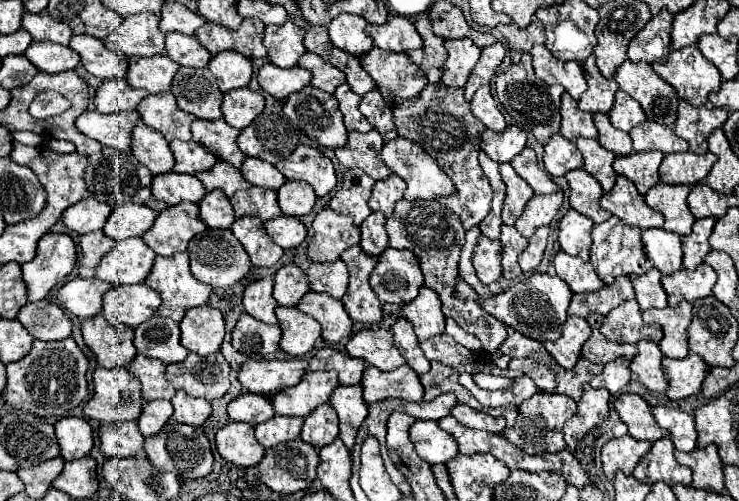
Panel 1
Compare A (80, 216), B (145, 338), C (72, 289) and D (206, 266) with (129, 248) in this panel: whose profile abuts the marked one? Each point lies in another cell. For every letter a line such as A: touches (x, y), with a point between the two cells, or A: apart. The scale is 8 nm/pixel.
A: apart
B: apart
C: touches (103, 280)
D: apart

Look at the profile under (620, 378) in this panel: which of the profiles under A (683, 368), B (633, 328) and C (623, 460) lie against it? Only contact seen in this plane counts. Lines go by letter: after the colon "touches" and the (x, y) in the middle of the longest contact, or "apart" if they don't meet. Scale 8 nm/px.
A: apart
B: apart
C: apart

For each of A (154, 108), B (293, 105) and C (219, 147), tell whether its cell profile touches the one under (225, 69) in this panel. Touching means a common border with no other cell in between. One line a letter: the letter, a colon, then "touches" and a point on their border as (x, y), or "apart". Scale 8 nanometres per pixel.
A: apart
B: apart
C: apart

